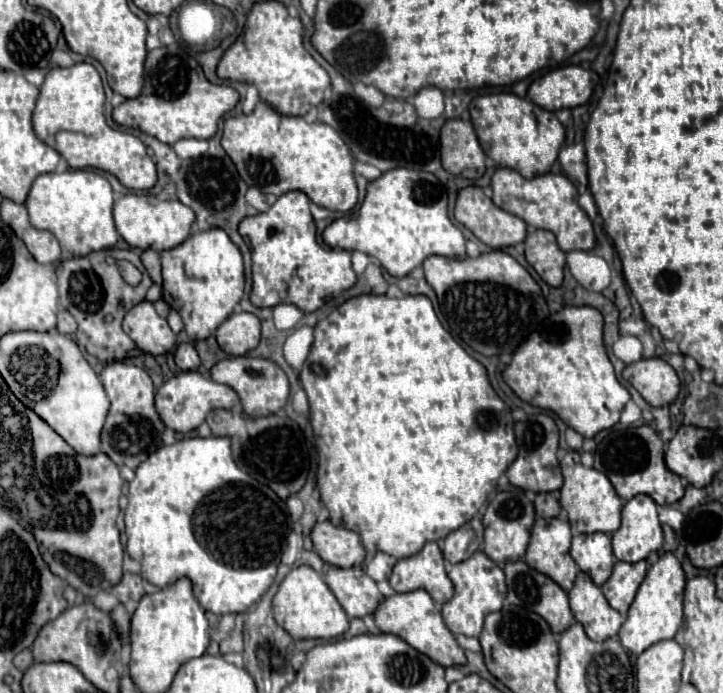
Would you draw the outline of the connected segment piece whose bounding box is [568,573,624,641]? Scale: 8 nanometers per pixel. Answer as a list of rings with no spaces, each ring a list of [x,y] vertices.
[[[578,573],[574,587],[568,591],[568,597],[576,621],[582,623],[586,635],[592,641],[614,637],[624,623],[624,615],[608,605],[602,589],[594,585],[594,581],[590,581],[586,573]]]

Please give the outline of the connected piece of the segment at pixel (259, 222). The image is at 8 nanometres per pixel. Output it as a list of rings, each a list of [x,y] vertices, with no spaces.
[[[288,191],[278,197],[278,201],[264,213],[244,217],[238,225],[240,235],[250,239],[252,247],[252,293],[250,301],[256,307],[274,307],[278,303],[296,305],[304,313],[316,311],[322,301],[356,283],[356,273],[350,267],[350,251],[344,249],[324,249],[316,243],[316,227],[310,215],[310,199],[302,191]]]

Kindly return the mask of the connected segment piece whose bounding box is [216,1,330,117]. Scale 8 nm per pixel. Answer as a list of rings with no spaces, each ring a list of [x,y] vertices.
[[[254,3],[248,11],[242,39],[222,55],[216,75],[220,79],[250,83],[258,89],[260,99],[266,101],[274,111],[282,115],[302,117],[310,107],[322,103],[324,91],[330,87],[328,73],[304,49],[302,33],[304,27],[300,19],[290,17],[282,3]]]

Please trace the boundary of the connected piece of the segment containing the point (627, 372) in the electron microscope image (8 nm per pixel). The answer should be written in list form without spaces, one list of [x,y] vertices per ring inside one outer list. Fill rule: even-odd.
[[[660,357],[640,359],[636,363],[626,365],[622,377],[652,405],[662,407],[670,405],[678,391],[680,381],[676,371]]]

